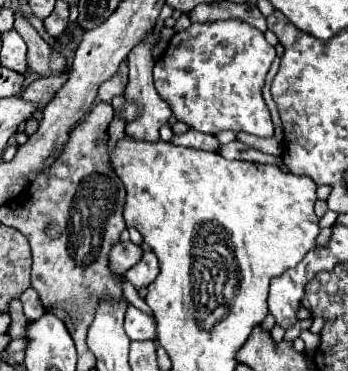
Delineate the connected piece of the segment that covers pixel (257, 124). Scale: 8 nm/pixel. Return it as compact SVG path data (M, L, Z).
M224 19L210 23L194 23L184 31L178 31L154 65L154 87L158 95L170 105L174 117L200 133L218 135L218 131L230 129L234 133L250 133L256 137L272 137L274 125L270 111L262 97L264 77L276 57L274 47L264 39L264 33L240 19Z

